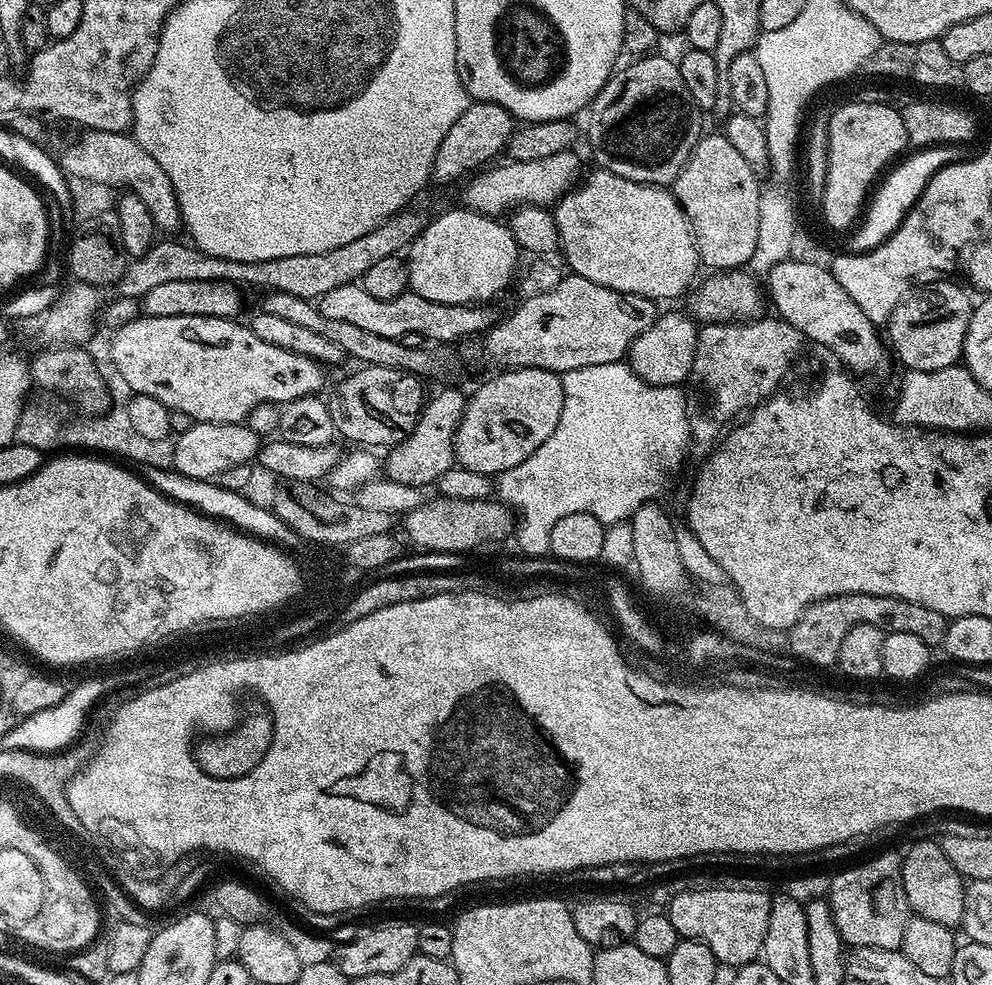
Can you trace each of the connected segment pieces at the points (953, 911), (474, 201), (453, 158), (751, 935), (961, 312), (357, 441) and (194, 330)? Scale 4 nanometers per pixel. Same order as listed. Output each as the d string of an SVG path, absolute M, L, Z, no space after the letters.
M935 839L920 840L917 844L910 845L908 853L903 853L900 869L902 870L902 886L906 890L908 906L915 915L922 918L930 918L930 922L944 924L950 929L955 929L960 925L964 917L964 890L966 881L964 877L958 874L958 870L954 870L954 866L950 866L950 858L946 858L946 854L939 842Z
M569 150L534 162L514 160L503 162L504 164L497 163L487 170L477 171L469 179L473 180L464 188L463 203L473 212L482 212L486 216L494 217L499 217L500 212L507 213L525 204L555 205L556 201L563 198L567 192L571 192L577 181L581 179L580 160L574 153L575 151Z
M477 100L469 103L462 114L458 114L458 122L450 126L446 138L438 146L432 163L432 180L440 184L452 184L459 176L475 173L483 166L488 166L508 147L508 140L514 131L514 118L502 106L494 102Z
M686 890L670 901L666 914L681 938L710 946L714 958L721 965L750 964L759 961L764 951L766 926L770 926L772 909L772 900L768 895L767 891L758 890Z
M944 284L933 292L918 292L905 296L890 314L887 339L890 344L892 339L893 346L900 351L905 369L914 372L942 370L961 359L974 300L956 284Z
M366 364L357 367L357 372L349 374L345 380L336 384L336 389L326 396L330 418L334 418L336 436L345 436L352 446L367 446L372 450L384 450L393 444L400 444L414 430L421 412L424 410L426 395L424 396L425 381L413 372L394 370L390 366L374 366Z
M140 315L138 319L126 322L126 326L115 329L112 336L112 364L116 367L116 372L128 383L128 392L137 396L149 396L158 398L166 407L173 412L190 414L194 422L202 424L243 424L248 419L250 410L259 404L279 404L281 406L289 404L294 398L311 396L319 393L320 387L324 384L325 369L319 361L306 358L302 354L282 350L278 346L270 346L270 342L262 342L258 334L254 334L247 323L239 324L239 319L214 318L213 316L179 316L178 318L154 318L153 316Z

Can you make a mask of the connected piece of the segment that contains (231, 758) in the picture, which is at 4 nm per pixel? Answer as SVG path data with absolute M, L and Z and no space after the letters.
M244 684L244 688L236 688L236 696L232 696L232 724L224 724L224 728L204 728L204 724L196 724L192 732L188 732L188 760L192 760L192 768L204 776L204 780L212 780L212 784L236 784L236 780L248 780L252 772L260 772L264 768L264 760L272 756L272 748L276 748L276 708L272 708L272 700L256 688L256 684Z

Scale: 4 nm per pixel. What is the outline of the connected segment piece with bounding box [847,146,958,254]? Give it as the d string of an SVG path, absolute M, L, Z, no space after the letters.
M929 146L913 151L913 156L905 155L879 181L878 187L875 189L858 227L851 233L853 236L848 240L847 251L852 254L869 252L870 249L877 248L883 240L887 240L890 234L894 234L897 226L904 221L904 215L916 205L917 198L924 192L924 188L930 182L933 174L939 168L944 168L947 164L953 163L958 156L956 152L957 149L952 146Z

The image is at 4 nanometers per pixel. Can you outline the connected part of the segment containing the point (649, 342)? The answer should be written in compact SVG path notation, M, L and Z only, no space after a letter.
M661 311L655 322L646 330L642 330L642 334L638 334L638 338L634 338L630 346L627 363L632 365L632 369L643 380L654 386L675 388L683 385L683 380L687 381L692 375L700 328L697 321L687 311L684 312Z

